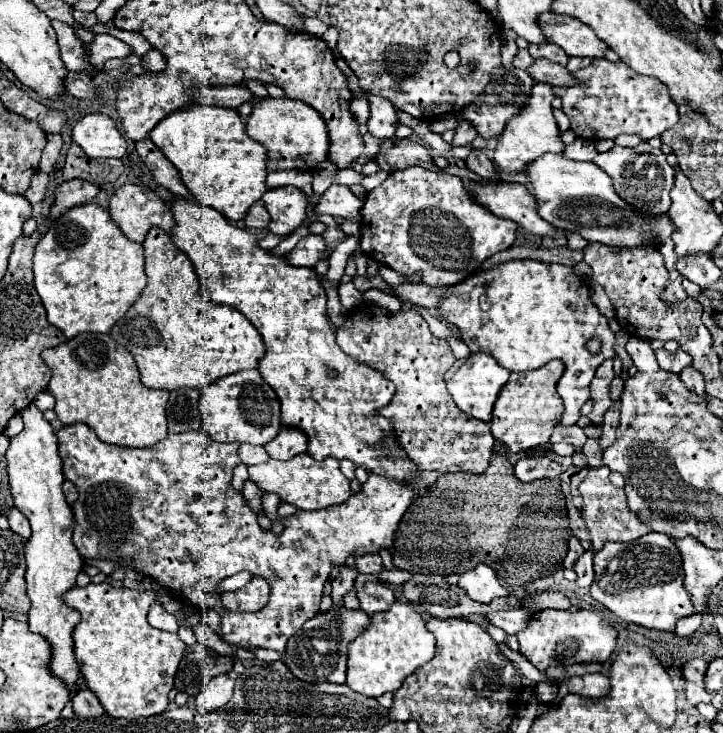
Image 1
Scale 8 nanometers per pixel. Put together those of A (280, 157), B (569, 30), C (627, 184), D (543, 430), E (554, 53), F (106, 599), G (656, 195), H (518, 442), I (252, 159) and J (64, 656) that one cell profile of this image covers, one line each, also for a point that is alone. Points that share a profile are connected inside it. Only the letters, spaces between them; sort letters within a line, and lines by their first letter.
A
B
C G
D H
E
F
I
J

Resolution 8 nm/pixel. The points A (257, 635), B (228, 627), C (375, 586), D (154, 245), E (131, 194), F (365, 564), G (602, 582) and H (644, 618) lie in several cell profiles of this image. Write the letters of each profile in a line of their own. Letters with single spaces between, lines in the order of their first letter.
A B
C
D
E
F
G H

